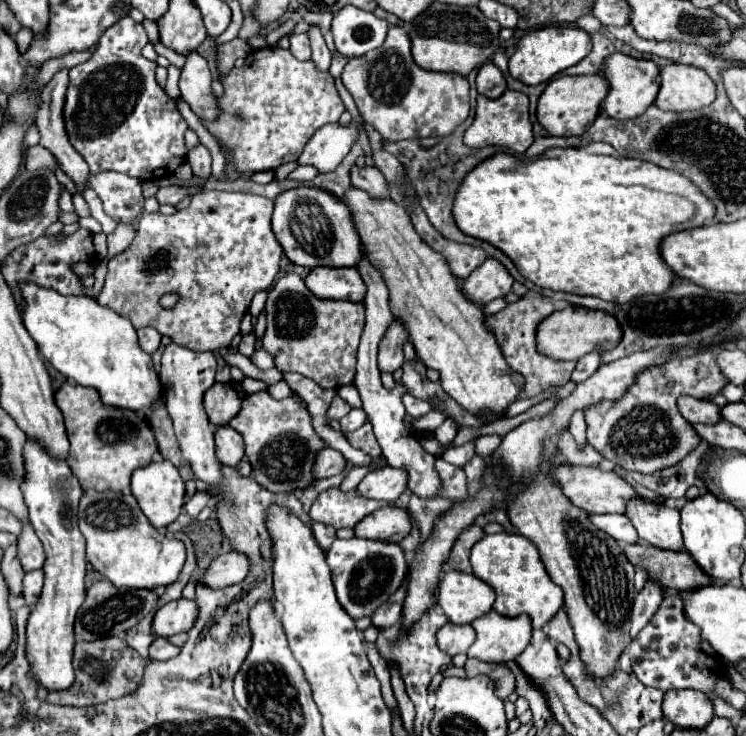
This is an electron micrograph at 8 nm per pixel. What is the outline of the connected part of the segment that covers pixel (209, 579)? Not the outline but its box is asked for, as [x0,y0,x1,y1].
[203,551,251,587]

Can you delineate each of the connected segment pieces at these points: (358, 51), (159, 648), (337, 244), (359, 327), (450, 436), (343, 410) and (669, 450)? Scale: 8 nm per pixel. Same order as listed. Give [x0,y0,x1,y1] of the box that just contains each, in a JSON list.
[[331,5,389,57],[149,637,179,661],[271,187,361,269],[263,273,363,389],[435,419,457,449],[327,395,349,421],[587,351,729,473]]

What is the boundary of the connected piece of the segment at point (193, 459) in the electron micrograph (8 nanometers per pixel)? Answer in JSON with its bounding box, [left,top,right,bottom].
[159,341,221,487]

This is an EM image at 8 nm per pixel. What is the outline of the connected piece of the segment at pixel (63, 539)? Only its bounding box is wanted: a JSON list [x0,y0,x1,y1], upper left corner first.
[23,441,87,691]

